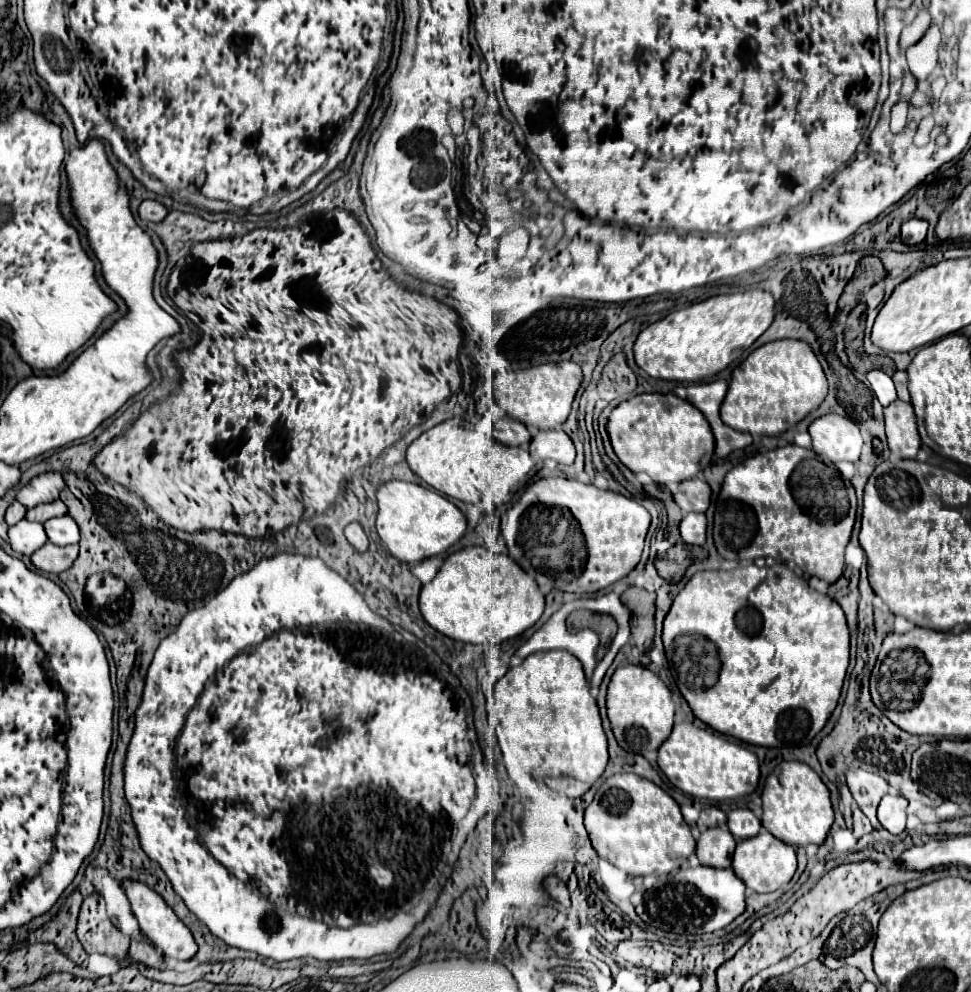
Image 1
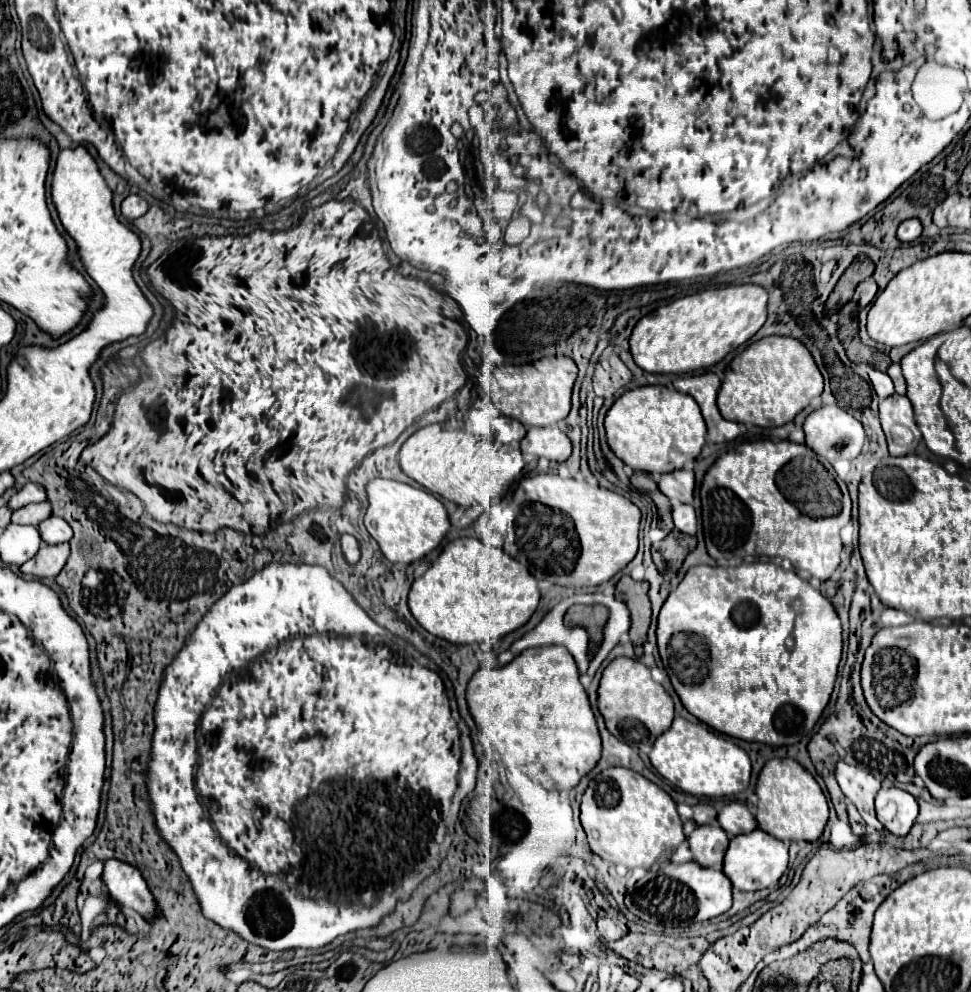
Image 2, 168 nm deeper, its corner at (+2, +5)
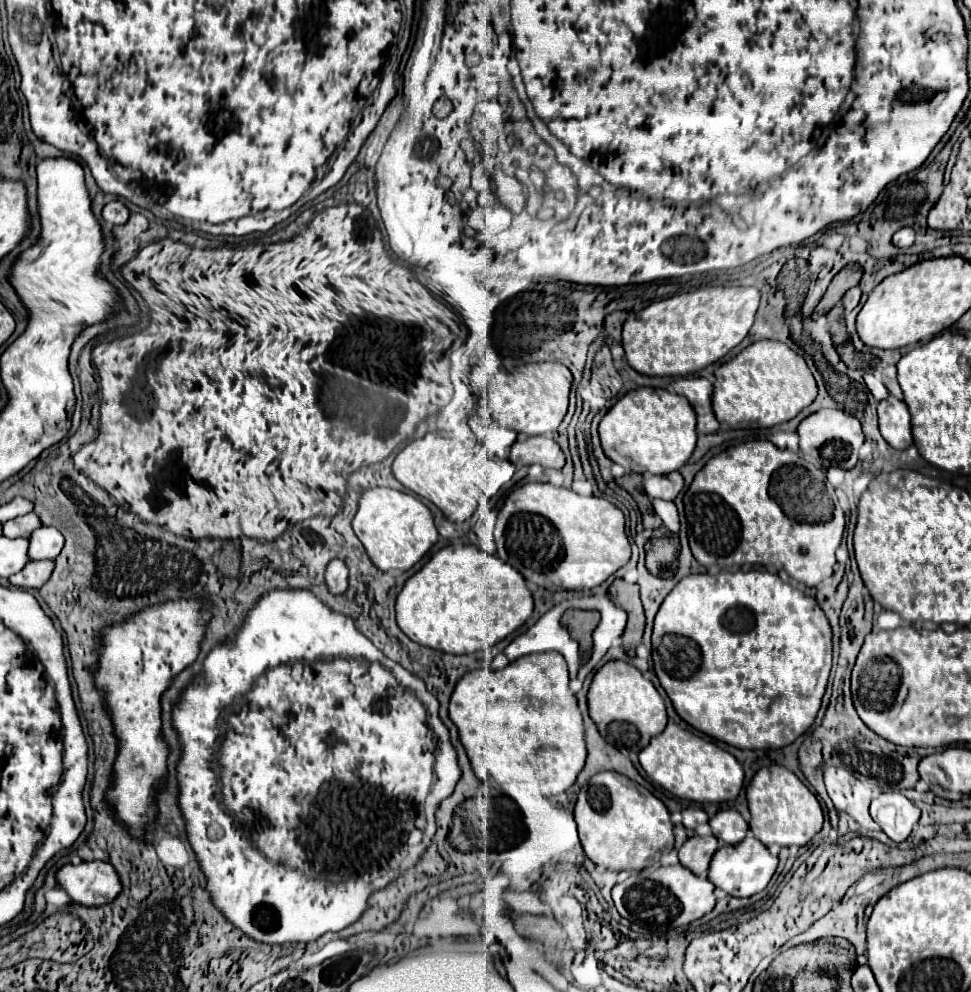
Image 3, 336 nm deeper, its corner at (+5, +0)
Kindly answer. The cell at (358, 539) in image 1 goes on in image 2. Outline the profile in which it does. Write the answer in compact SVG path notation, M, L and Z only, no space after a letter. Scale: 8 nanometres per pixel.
M343 534L343 536L341 536L341 546L343 546L343 554L345 554L347 562L349 562L349 564L357 564L357 562L359 562L359 556L361 556L357 538L353 538L351 534Z

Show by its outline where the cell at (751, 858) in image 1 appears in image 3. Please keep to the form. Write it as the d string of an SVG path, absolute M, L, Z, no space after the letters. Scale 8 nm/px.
M748 835L742 843L738 845L722 845L712 861L710 861L710 869L708 869L708 879L722 891L726 891L728 895L734 897L750 897L760 893L768 881L772 879L774 871L778 865L778 857L772 855L768 851L766 845L762 845L754 835Z

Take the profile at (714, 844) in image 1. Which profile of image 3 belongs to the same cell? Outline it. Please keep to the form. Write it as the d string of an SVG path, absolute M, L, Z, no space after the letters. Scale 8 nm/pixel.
M692 835L678 849L678 859L694 875L706 875L706 871L710 867L710 859L716 849L718 849L718 841L714 839L714 835L706 835L706 837Z

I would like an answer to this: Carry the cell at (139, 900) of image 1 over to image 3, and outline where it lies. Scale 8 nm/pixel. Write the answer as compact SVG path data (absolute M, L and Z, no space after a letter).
M82 861L56 871L56 883L66 891L72 905L98 907L112 903L122 891L120 877L106 861Z

